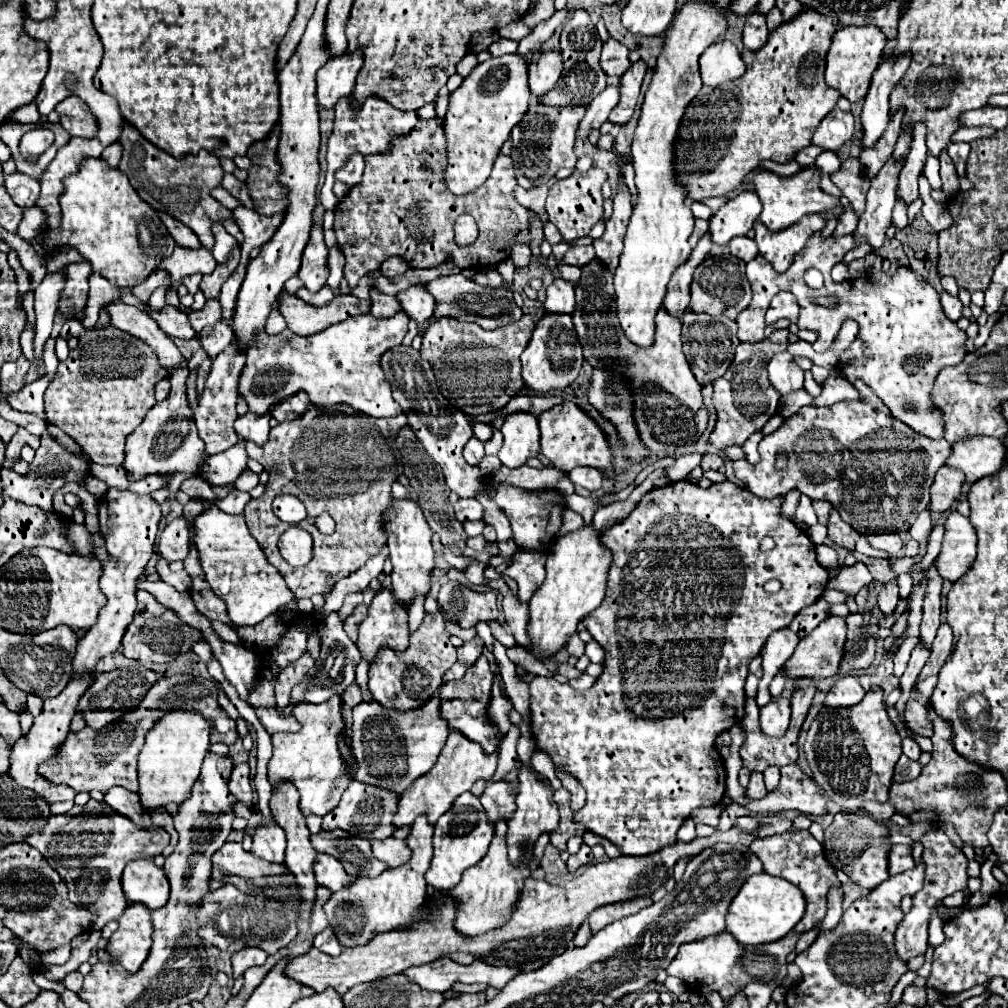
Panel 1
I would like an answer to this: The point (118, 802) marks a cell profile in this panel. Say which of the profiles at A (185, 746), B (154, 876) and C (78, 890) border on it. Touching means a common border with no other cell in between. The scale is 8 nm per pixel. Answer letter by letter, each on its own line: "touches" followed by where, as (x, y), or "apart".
A: touches (140, 804)
B: apart
C: touches (133, 823)

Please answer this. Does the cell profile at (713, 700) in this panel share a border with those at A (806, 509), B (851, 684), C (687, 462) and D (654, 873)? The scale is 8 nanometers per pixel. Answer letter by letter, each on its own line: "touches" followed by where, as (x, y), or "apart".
A: touches (795, 511)
B: apart
C: touches (680, 480)
D: touches (648, 854)

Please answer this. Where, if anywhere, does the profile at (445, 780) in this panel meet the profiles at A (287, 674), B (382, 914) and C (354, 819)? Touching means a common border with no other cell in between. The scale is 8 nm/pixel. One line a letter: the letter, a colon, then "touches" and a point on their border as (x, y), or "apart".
A: apart
B: touches (426, 819)
C: touches (394, 813)

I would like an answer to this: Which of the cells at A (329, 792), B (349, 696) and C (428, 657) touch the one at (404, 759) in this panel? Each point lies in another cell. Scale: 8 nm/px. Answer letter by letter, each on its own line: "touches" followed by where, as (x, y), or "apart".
A: touches (356, 768)
B: touches (352, 715)
C: touches (403, 710)

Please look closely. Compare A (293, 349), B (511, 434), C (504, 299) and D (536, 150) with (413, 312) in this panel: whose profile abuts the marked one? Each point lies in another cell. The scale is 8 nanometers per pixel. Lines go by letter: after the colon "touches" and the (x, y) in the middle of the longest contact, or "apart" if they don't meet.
A: touches (406, 314)
B: apart
C: touches (433, 300)
D: apart

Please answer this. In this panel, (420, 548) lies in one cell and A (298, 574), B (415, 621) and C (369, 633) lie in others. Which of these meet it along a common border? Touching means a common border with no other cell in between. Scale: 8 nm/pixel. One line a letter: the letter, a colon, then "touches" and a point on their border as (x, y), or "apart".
A: touches (382, 521)
B: touches (414, 599)
C: touches (397, 599)

